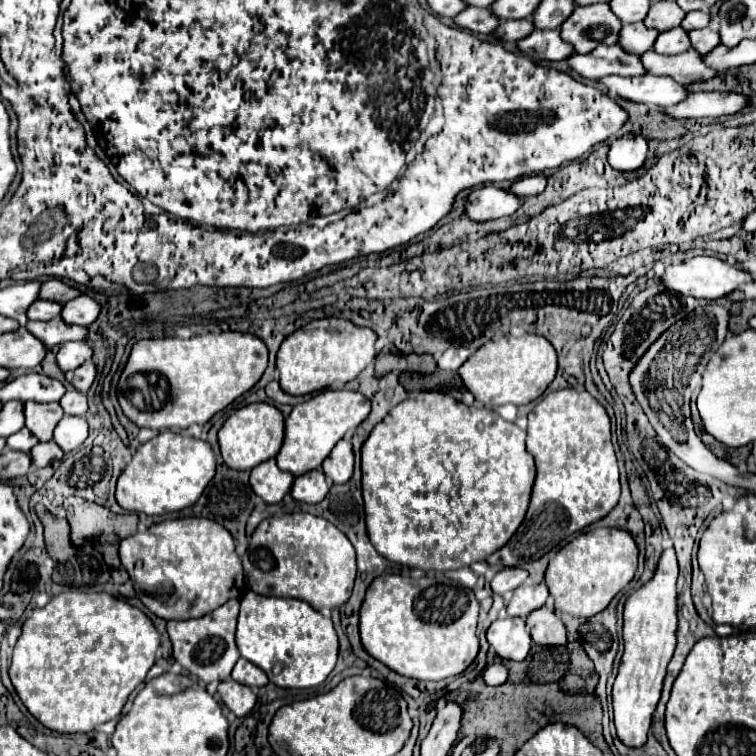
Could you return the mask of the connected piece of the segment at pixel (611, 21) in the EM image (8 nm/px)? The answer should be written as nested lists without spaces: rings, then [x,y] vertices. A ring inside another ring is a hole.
[[[576,5],[572,15],[560,25],[560,37],[570,43],[576,53],[590,53],[592,49],[596,49],[596,45],[614,45],[620,27],[620,19],[608,9],[608,5]]]

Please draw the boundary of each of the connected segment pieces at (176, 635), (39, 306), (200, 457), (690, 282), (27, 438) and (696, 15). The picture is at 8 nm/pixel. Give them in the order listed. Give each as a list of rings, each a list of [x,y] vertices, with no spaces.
[[[228,599],[222,607],[210,611],[204,617],[196,617],[188,621],[168,621],[166,625],[172,647],[174,647],[172,651],[174,659],[204,683],[228,679],[232,667],[240,659],[236,643],[234,643],[238,605],[240,605],[238,599]]]
[[[34,301],[28,311],[26,311],[26,317],[30,321],[48,321],[48,319],[54,319],[60,315],[60,309],[62,305],[56,303],[56,301]]]
[[[162,431],[158,437],[150,439],[148,443],[140,445],[132,457],[132,461],[126,465],[122,475],[116,483],[116,501],[122,509],[132,513],[146,513],[146,515],[162,515],[162,513],[174,513],[184,507],[194,505],[194,501],[204,491],[204,485],[212,481],[212,473],[216,471],[216,461],[212,447],[206,441],[194,439],[186,433],[174,433],[174,431]]]
[[[692,257],[680,265],[670,265],[664,275],[666,291],[676,293],[676,295],[690,295],[690,297],[698,297],[698,299],[708,299],[708,301],[720,299],[720,297],[732,293],[734,289],[742,289],[742,285],[750,283],[750,281],[752,279],[746,271],[726,265],[716,257]]]
[[[22,427],[18,433],[14,433],[14,435],[10,435],[10,437],[6,439],[6,445],[8,445],[10,449],[14,449],[14,451],[24,451],[24,453],[28,453],[36,443],[38,443],[36,437],[32,437],[32,433],[28,433],[26,427]]]
[[[690,11],[686,13],[686,17],[682,19],[680,27],[684,31],[692,31],[692,29],[702,29],[702,27],[708,27],[710,23],[710,15],[704,13],[704,11]]]

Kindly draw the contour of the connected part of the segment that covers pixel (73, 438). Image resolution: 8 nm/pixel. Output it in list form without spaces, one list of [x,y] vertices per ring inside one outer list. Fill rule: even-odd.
[[[64,415],[54,429],[54,441],[56,445],[60,445],[64,453],[82,445],[86,437],[88,437],[88,423],[84,417]]]

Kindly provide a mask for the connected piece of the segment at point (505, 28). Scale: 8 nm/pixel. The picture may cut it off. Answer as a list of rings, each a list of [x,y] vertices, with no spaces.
[[[518,19],[518,21],[502,21],[494,35],[500,39],[500,41],[508,41],[508,43],[514,43],[522,37],[526,37],[528,33],[534,31],[534,25],[530,19]]]

